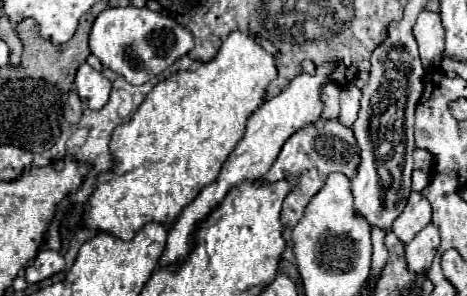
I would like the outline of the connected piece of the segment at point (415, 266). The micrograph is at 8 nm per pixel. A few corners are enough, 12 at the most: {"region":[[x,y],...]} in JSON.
{"region":[[434,224],[424,226],[408,244],[412,272],[426,272],[440,246]]}

